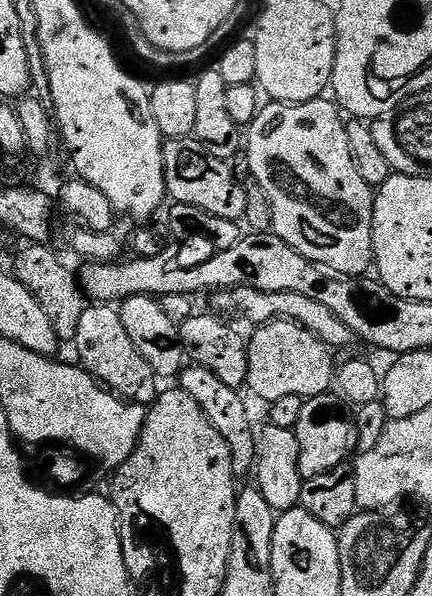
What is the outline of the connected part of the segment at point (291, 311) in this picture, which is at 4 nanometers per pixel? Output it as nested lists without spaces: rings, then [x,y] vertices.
[[[238,287],[230,291],[217,291],[211,299],[217,312],[232,311],[237,307],[252,325],[272,323],[275,319],[290,319],[293,323],[310,329],[310,333],[314,333],[330,349],[348,347],[357,342],[353,331],[339,317],[334,317],[334,312],[327,305],[321,305],[310,297],[302,297],[302,293],[266,293],[249,287]]]

